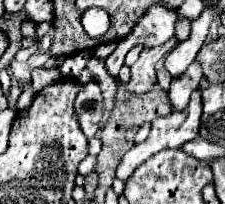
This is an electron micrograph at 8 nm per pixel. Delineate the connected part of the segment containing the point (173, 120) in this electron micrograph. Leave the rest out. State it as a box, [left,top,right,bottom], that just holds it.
[116,89,202,181]

